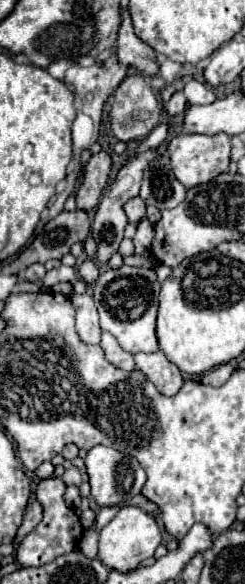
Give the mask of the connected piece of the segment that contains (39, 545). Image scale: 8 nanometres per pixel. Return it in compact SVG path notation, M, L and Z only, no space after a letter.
M53 476L53 478L39 482L35 496L43 504L43 520L19 544L19 548L17 548L19 566L25 566L25 568L27 566L43 566L43 564L55 560L59 554L67 554L75 548L77 540L83 534L83 528L81 528L77 512L65 504L63 494L65 494L65 484L61 478Z

